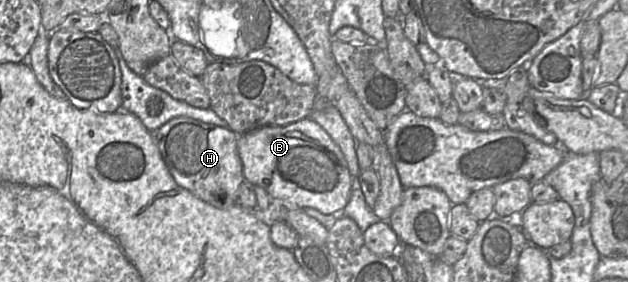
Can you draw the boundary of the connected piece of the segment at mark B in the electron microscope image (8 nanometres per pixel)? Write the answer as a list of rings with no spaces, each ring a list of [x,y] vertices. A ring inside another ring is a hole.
[[[310,117],[285,126],[263,126],[238,134],[237,150],[243,165],[244,179],[264,188],[273,199],[300,208],[314,208],[323,214],[341,214],[349,201],[353,177],[343,153],[330,135]]]

